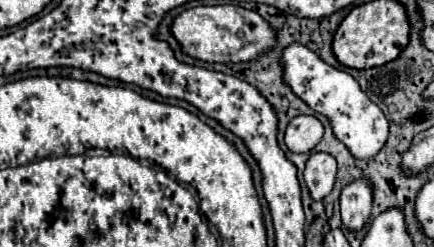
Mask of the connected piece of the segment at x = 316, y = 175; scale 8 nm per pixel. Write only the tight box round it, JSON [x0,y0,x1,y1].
[303,154,337,200]

